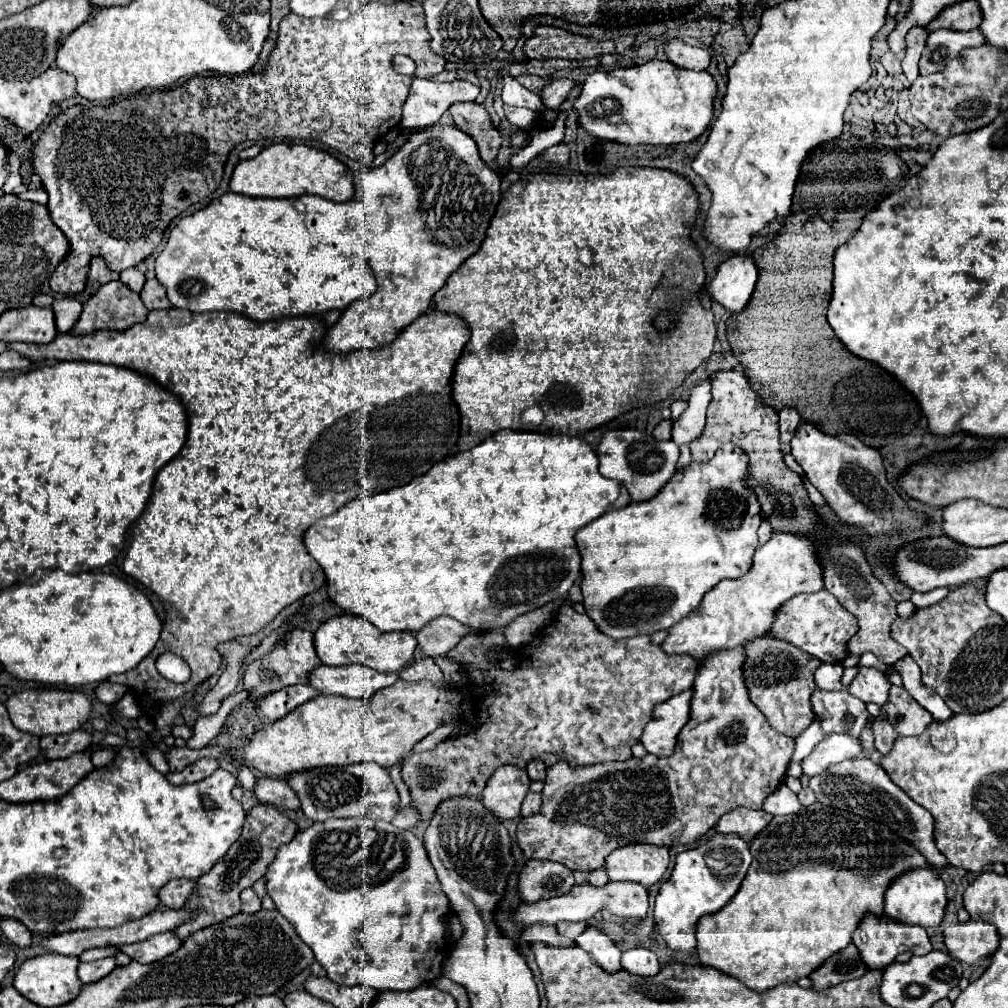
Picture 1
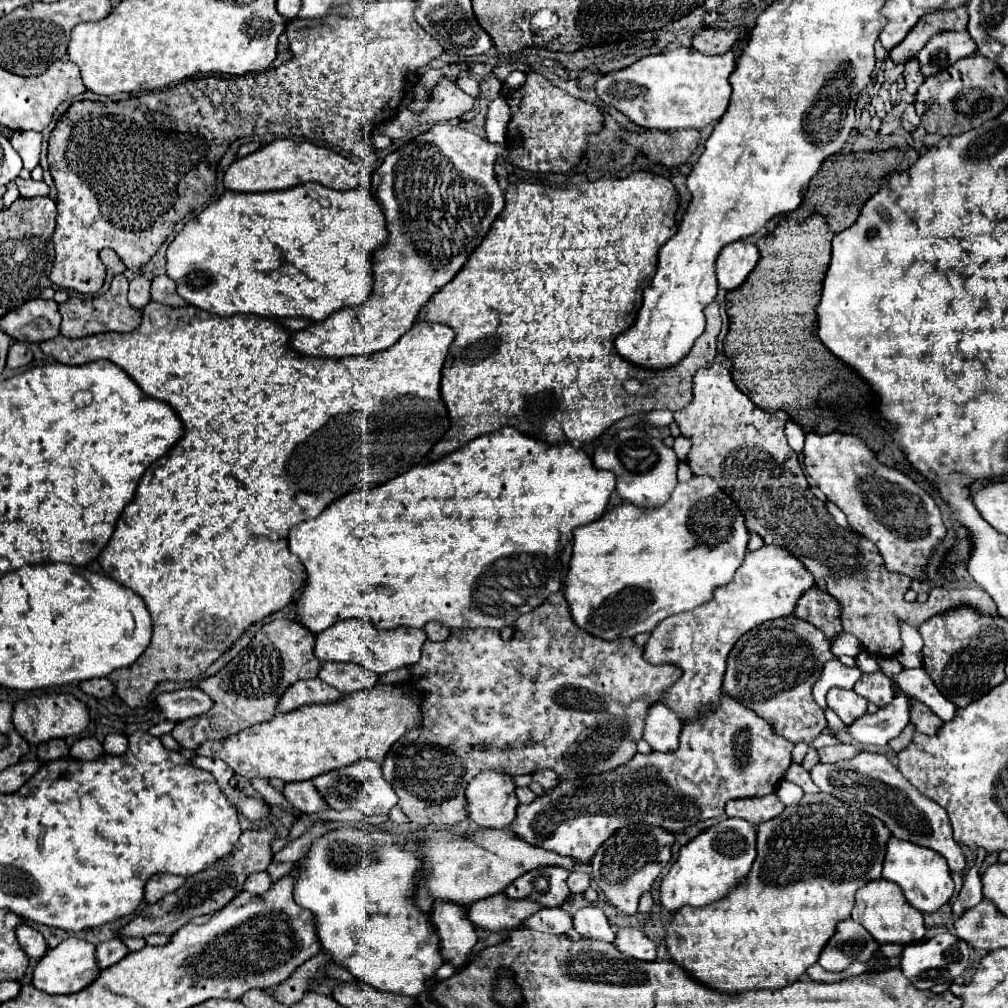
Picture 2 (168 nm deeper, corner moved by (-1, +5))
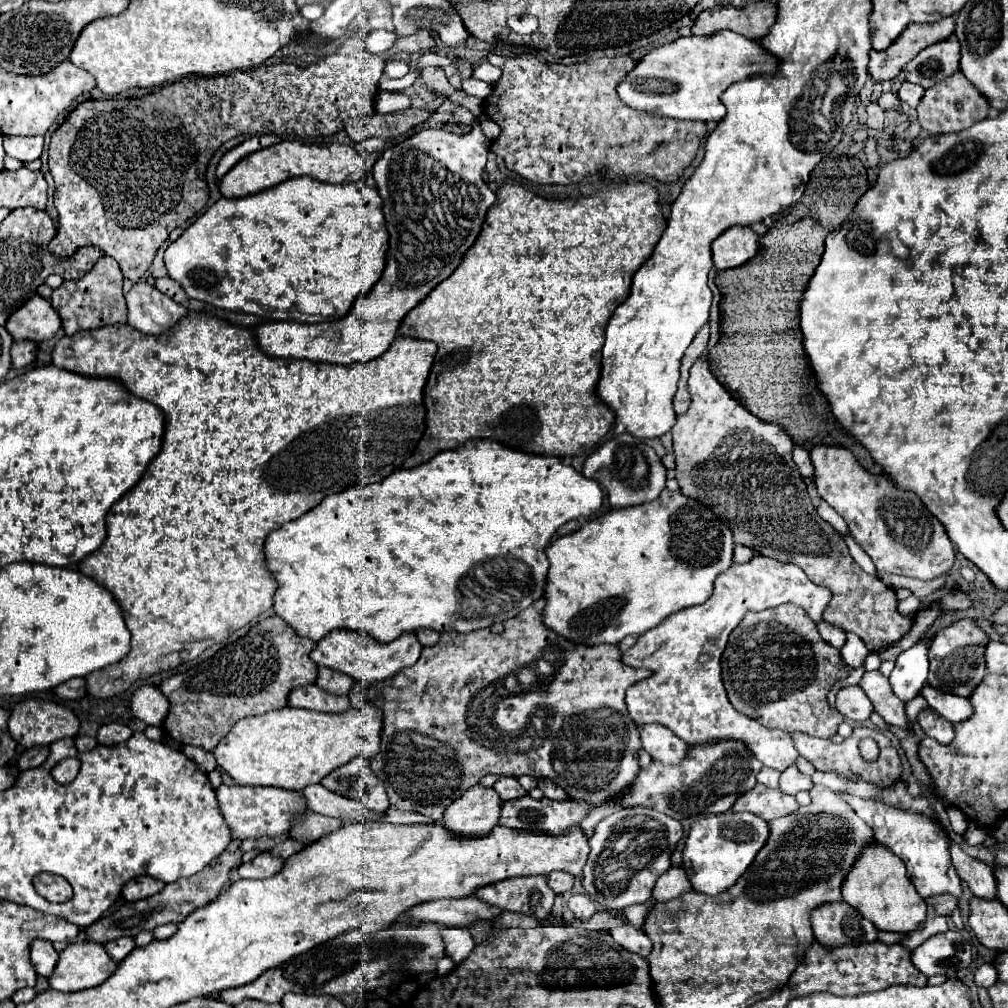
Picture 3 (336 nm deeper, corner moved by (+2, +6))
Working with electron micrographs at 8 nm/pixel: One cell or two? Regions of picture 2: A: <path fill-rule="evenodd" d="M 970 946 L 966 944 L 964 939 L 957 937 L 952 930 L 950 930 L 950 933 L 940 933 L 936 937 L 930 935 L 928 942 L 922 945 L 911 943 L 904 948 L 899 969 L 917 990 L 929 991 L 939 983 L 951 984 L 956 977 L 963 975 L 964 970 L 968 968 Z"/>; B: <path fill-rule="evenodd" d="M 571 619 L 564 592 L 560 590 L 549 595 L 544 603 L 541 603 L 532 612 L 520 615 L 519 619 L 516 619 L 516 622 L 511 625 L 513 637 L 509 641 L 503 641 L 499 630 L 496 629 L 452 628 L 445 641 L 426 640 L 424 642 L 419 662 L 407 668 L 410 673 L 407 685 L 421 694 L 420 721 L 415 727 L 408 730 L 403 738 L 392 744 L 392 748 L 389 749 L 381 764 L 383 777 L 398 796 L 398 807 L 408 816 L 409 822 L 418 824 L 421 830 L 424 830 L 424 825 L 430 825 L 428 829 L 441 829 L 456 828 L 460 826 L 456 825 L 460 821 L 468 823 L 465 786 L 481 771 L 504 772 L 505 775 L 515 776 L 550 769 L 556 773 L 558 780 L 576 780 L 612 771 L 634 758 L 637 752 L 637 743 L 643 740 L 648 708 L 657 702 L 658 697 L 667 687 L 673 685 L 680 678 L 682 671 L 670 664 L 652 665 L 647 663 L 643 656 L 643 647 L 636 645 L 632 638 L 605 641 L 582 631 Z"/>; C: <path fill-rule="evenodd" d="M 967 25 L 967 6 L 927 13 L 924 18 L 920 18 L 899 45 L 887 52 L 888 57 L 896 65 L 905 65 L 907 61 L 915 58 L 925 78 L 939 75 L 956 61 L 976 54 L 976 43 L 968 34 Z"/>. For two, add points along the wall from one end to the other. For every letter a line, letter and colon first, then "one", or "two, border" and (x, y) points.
A: one
B: one
C: two, border (966, 31), (947, 30), (934, 34), (918, 51), (915, 57)

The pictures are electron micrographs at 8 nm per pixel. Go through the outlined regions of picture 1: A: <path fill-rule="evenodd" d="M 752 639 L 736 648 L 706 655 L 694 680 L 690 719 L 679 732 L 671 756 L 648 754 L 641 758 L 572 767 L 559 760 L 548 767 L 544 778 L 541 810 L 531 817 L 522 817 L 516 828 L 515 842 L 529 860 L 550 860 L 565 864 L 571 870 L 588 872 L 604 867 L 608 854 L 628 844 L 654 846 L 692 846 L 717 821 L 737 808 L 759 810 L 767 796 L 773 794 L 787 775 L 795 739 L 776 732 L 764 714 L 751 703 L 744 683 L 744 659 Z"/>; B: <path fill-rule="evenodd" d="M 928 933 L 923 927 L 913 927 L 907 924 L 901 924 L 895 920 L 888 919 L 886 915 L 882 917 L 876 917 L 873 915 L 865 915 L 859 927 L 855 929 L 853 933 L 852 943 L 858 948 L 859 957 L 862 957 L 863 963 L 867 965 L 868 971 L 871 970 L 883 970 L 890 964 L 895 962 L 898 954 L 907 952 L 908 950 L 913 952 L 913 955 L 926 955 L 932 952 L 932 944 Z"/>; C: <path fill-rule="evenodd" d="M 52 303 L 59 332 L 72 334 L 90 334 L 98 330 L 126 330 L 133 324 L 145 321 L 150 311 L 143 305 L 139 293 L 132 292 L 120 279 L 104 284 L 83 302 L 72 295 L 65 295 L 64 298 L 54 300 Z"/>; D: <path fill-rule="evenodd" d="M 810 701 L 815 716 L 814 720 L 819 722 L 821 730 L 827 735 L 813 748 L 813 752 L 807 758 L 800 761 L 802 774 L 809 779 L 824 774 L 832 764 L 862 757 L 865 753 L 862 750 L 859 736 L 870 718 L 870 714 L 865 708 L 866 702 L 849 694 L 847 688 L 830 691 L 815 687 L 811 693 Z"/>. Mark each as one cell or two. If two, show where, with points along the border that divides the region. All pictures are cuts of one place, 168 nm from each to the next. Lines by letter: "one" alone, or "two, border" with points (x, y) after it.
A: one
B: one
C: two, border (83, 302), (81, 304), (81, 313), (70, 332)
D: two, border (827, 735), (829, 733), (845, 732), (858, 737)

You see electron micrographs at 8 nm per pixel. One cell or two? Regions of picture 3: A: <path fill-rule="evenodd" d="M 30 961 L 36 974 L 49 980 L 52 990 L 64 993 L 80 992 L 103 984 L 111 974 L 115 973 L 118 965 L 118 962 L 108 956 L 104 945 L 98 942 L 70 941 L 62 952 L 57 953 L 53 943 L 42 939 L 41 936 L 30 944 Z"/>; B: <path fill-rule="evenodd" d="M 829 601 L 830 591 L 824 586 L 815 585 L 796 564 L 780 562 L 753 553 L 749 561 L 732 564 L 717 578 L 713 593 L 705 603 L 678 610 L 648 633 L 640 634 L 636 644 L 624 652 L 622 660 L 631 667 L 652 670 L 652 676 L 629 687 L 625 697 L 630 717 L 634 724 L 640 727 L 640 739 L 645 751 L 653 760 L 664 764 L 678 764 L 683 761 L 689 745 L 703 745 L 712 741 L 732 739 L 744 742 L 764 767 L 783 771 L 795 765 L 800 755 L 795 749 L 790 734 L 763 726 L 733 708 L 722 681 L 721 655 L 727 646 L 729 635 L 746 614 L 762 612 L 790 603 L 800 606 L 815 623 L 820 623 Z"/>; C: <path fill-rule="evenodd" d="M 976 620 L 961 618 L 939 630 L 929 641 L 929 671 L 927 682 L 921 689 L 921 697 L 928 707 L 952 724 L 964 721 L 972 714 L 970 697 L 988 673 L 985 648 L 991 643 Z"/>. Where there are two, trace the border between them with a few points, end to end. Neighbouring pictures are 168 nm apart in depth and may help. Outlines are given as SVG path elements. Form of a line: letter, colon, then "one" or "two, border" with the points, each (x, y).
A: two, border (58, 952), (54, 968), (46, 978)
B: two, border (639, 726), (649, 722), (662, 724), (689, 744)
C: two, border (926, 684), (928, 683), (932, 687), (946, 693), (954, 693), (957, 696), (969, 698)

